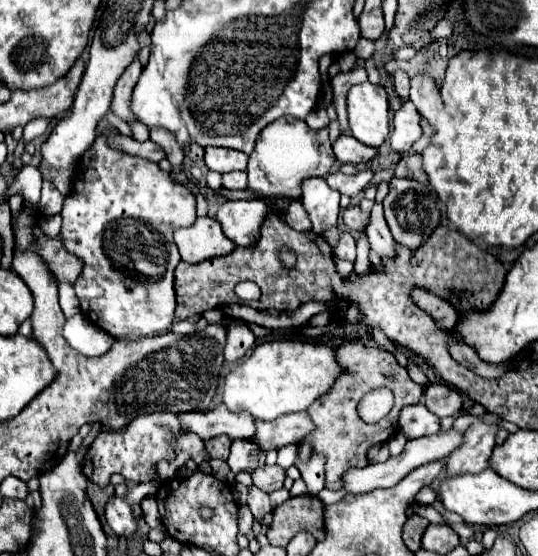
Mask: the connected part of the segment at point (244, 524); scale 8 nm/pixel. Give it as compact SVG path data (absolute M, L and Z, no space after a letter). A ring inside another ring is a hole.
M243 505L243 507L239 507L239 533L247 535L251 531L251 527L253 527L253 515L251 515L249 507Z

